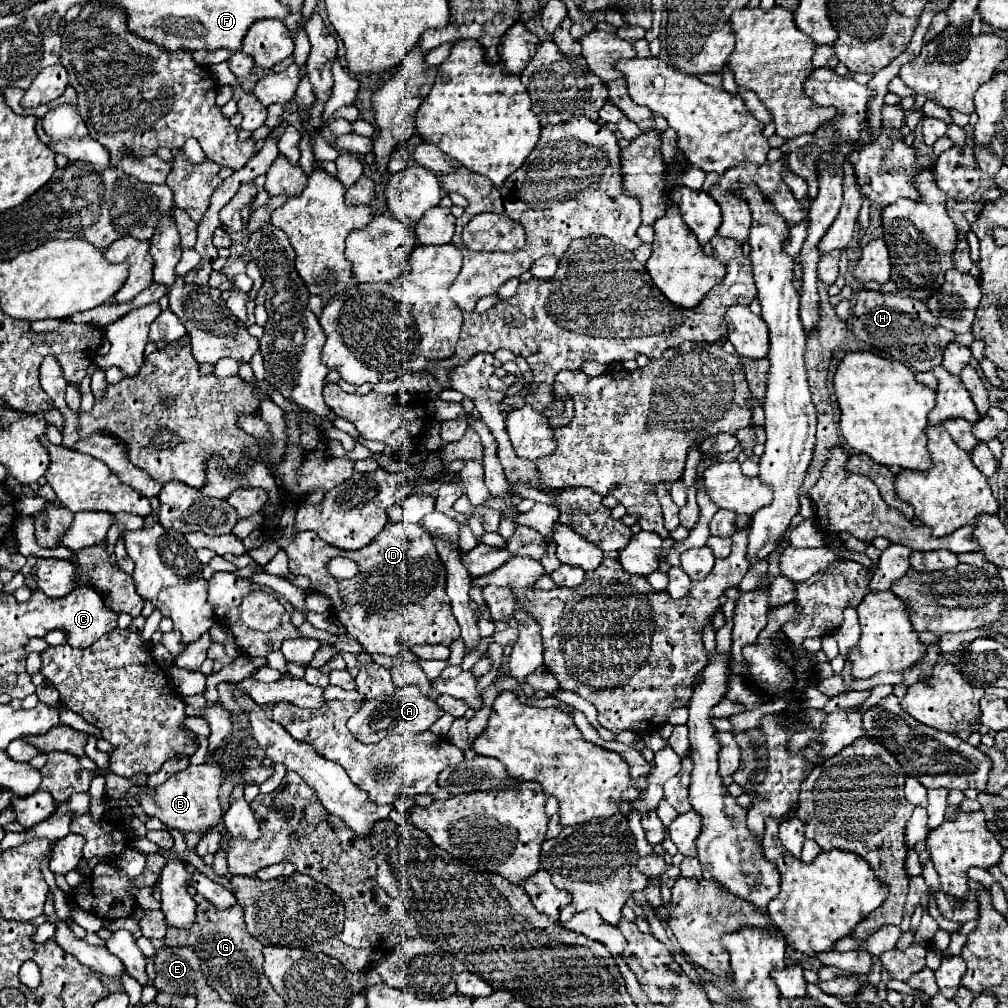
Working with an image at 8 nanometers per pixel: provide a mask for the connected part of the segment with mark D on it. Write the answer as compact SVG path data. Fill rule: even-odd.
M284 507L274 540L289 555L289 571L311 579L311 589L331 599L333 615L347 627L367 653L397 653L397 639L409 639L413 645L451 645L459 639L457 619L449 609L445 593L445 567L431 543L429 533L421 525L393 523L387 525L371 545L357 551L341 551L321 541L313 531L295 532L296 507ZM347 557L359 565L359 575L353 579L335 579L327 573L327 561Z

